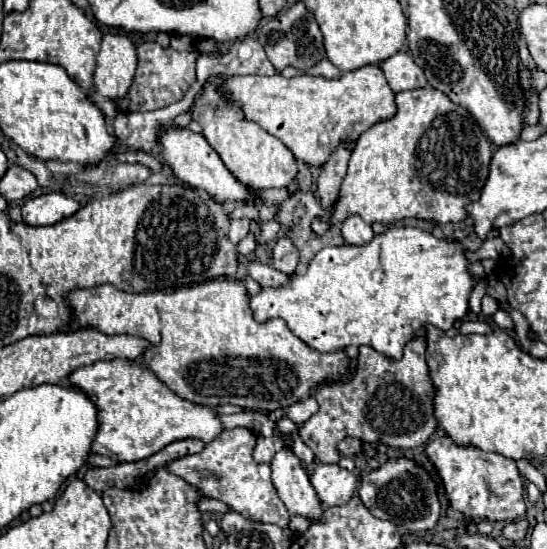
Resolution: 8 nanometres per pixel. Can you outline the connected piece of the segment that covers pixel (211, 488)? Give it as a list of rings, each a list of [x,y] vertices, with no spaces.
[[[243,427],[225,429],[215,441],[207,443],[201,453],[181,457],[179,461],[169,463],[167,469],[171,473],[183,477],[193,487],[197,487],[203,497],[221,499],[233,511],[243,513],[245,517],[251,517],[255,521],[267,521],[267,523],[273,523],[279,527],[287,527],[289,515],[271,483],[269,465],[267,463],[257,465],[251,457],[255,441],[257,441],[257,437],[249,429],[243,429]]]

